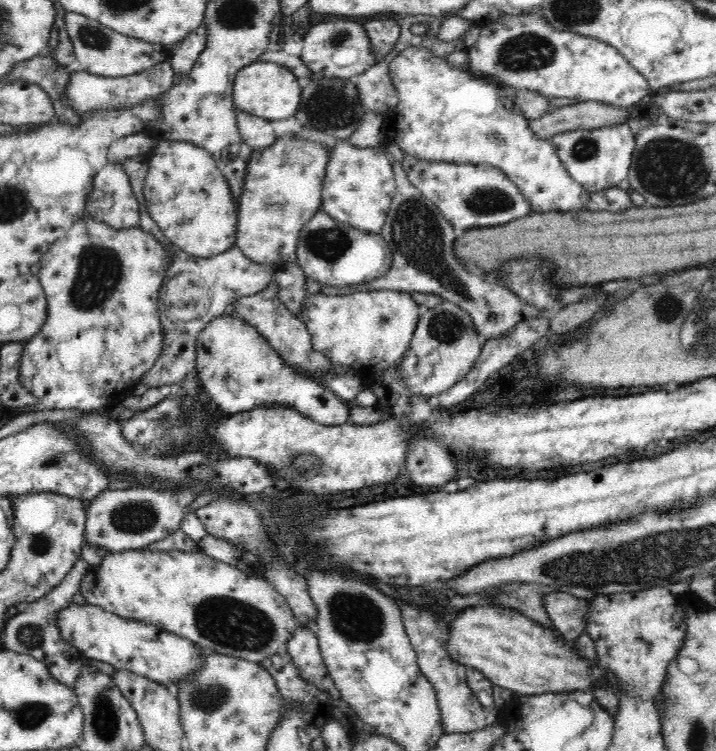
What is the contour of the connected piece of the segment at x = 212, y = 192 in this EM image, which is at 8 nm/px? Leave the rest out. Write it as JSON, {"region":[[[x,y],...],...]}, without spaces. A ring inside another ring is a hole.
{"region":[[[162,139],[146,161],[145,203],[174,250],[207,259],[235,246],[240,204],[236,204],[228,181],[208,151],[188,141]]]}

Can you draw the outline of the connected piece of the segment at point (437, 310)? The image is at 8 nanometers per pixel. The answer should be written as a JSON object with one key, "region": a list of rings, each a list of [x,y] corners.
{"region":[[[442,301],[419,317],[412,342],[398,362],[399,378],[412,395],[440,396],[471,371],[482,349],[470,313],[450,301]]]}

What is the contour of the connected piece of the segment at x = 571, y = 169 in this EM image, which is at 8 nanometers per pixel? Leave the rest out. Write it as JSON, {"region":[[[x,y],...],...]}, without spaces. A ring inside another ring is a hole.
{"region":[[[627,122],[559,132],[550,139],[568,174],[589,193],[616,188],[628,178],[635,140],[635,134]]]}

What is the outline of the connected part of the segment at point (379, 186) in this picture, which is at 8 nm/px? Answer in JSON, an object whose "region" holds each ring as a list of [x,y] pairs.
{"region":[[[344,140],[330,148],[321,197],[322,209],[334,220],[380,234],[395,194],[392,159],[381,146],[358,148]]]}

